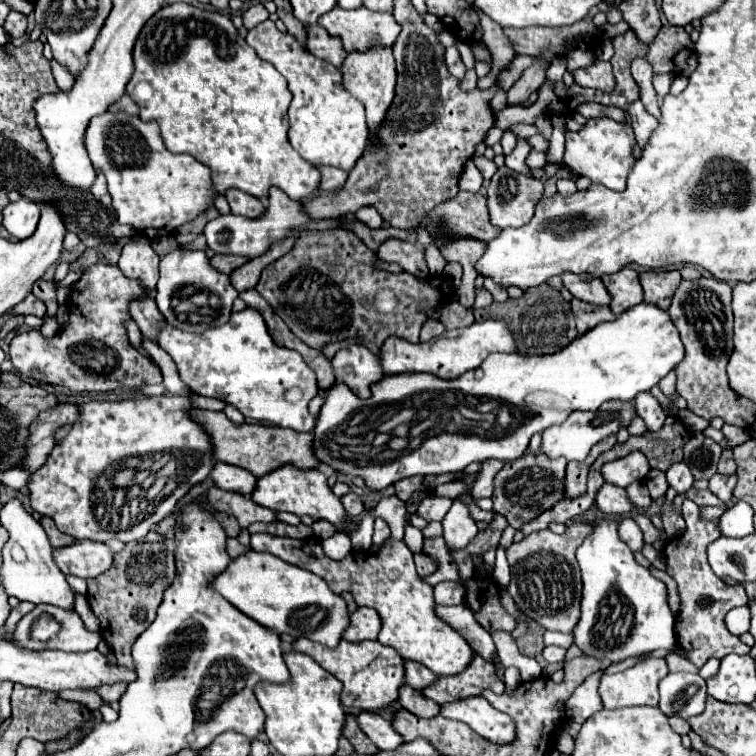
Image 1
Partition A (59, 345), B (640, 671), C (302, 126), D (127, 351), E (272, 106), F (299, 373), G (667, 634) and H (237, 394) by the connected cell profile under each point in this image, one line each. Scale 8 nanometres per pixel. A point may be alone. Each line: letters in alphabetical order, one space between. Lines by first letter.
A D
B
C
E
F H
G

